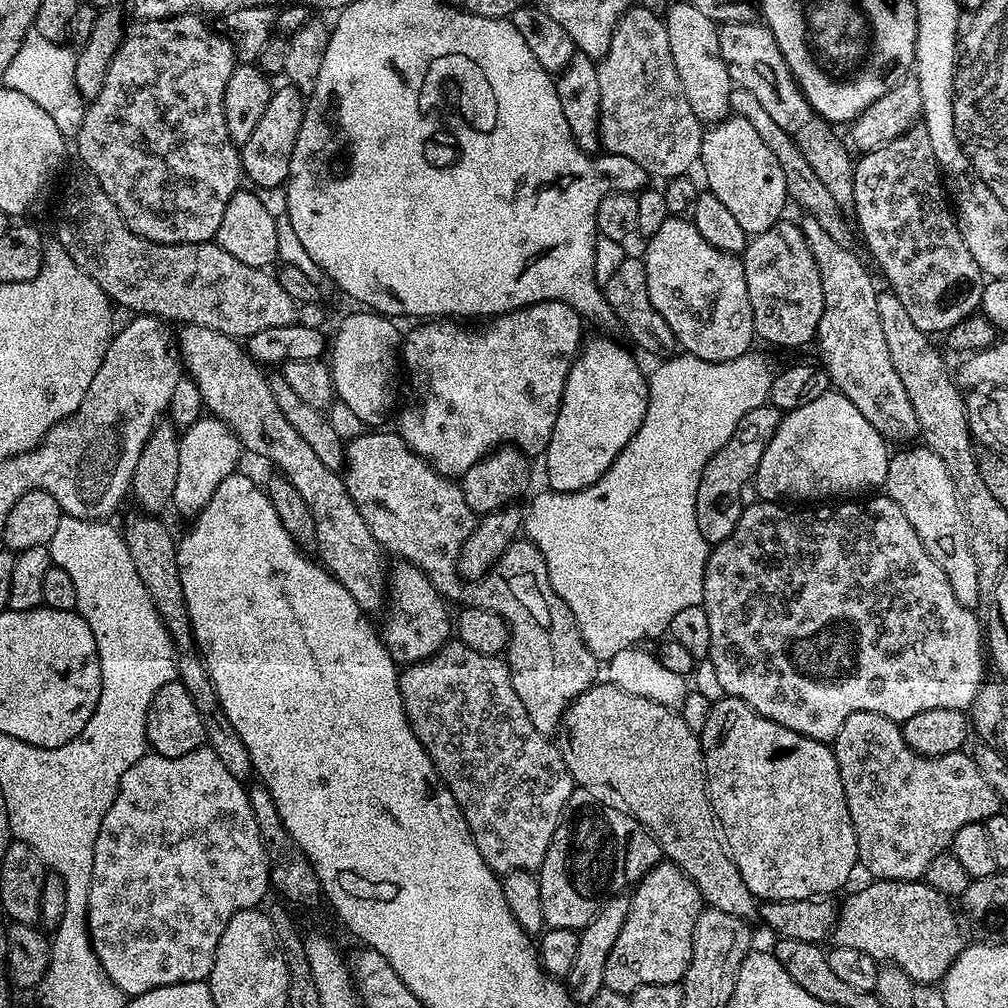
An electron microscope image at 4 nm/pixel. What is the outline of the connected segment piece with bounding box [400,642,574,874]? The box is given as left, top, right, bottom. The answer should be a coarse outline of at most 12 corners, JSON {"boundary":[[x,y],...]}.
{"boundary":[[449,642],[406,716],[497,874],[544,865],[574,781],[507,659]]}

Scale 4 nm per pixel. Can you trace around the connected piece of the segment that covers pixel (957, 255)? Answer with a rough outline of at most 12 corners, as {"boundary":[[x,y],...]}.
{"boundary":[[928,129],[863,153],[854,224],[918,330],[948,333],[986,277]]}

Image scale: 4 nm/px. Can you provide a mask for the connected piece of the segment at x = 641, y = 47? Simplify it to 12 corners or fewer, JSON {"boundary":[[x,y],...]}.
{"boundary":[[629,8],[596,69],[603,151],[691,173],[702,125],[663,19]]}

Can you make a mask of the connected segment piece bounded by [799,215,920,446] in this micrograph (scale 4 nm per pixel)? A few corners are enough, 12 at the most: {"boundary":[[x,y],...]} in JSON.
{"boundary":[[799,221],[824,309],[814,341],[831,387],[885,442],[920,426],[890,360],[867,266]]}

